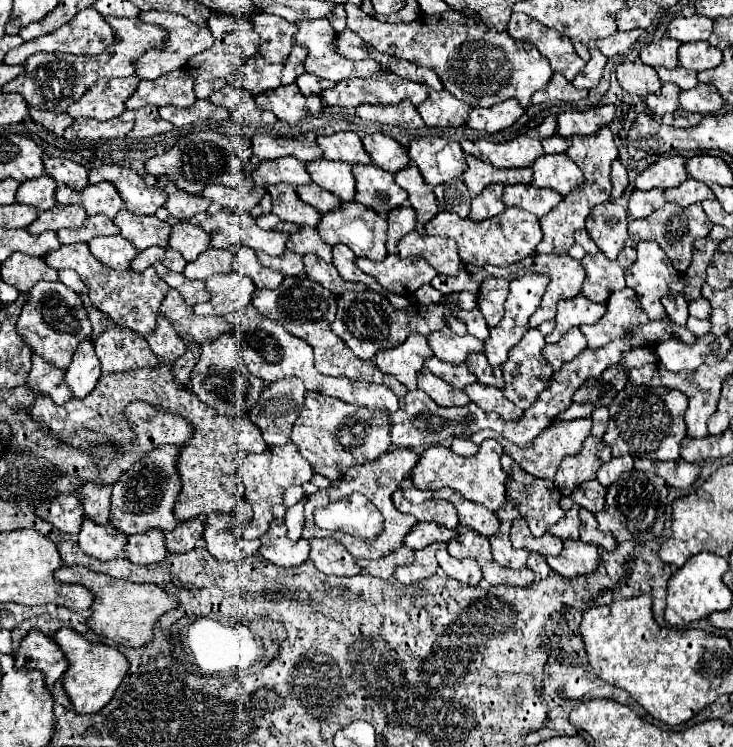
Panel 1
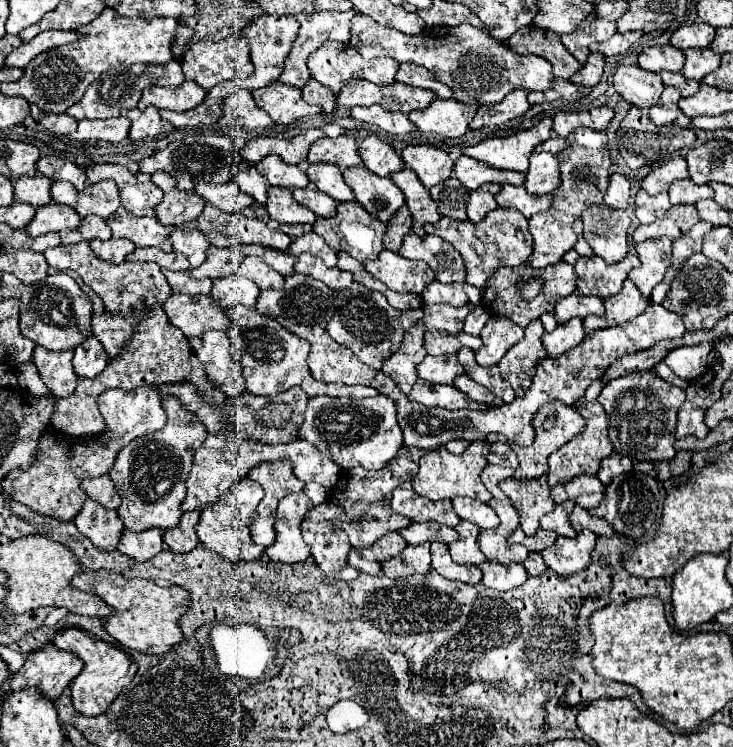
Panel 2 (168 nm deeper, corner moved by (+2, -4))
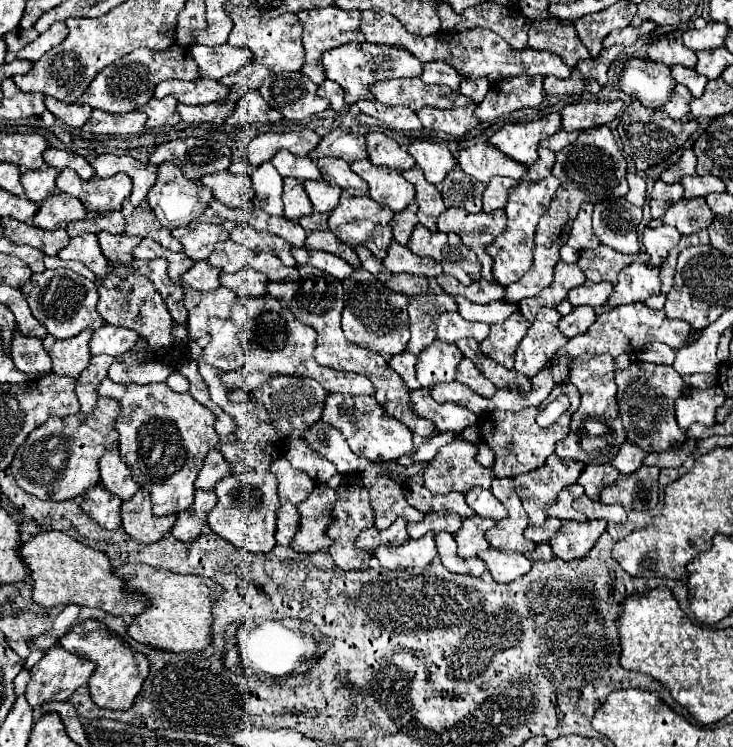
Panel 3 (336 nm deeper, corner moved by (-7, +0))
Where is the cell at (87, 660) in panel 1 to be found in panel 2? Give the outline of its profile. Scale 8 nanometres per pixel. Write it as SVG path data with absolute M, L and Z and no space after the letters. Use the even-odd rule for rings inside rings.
M76 627L62 629L62 631L58 631L54 635L52 643L58 649L66 649L66 651L70 651L72 655L76 655L76 657L80 657L84 661L84 669L70 683L70 689L72 689L72 703L74 703L76 711L86 715L86 717L96 717L96 715L104 713L112 705L112 701L120 695L120 691L136 675L136 663L122 649L114 647L112 643L106 643L106 641L90 637L82 629L76 629Z

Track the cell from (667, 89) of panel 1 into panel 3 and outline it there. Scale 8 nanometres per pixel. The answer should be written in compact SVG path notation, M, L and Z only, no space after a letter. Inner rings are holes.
M677 85L671 99L663 105L663 111L671 117L671 119L681 119L689 113L689 101L691 101L691 93L685 85Z

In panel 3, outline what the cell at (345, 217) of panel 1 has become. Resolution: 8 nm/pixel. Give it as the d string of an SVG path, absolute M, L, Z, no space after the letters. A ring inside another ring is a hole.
M343 195L339 205L333 209L331 217L329 217L329 229L331 233L337 235L337 239L341 239L347 245L363 245L367 247L375 257L383 259L387 255L389 243L393 239L391 235L391 219L393 219L393 211L389 207L377 205L371 197L351 197L351 195Z

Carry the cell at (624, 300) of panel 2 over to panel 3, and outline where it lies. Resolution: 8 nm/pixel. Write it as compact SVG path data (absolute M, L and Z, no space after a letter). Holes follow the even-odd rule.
M633 263L625 271L621 271L621 279L615 285L613 295L607 299L607 305L619 307L625 303L645 301L651 295L657 295L659 291L661 291L659 269L647 267L641 263Z

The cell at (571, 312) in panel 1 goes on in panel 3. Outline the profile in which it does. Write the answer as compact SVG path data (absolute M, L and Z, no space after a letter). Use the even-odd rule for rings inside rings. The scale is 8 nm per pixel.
M593 283L593 285L581 285L569 291L567 301L573 307L581 307L581 305L589 305L589 307L601 307L605 305L605 301L609 299L613 291L611 283Z

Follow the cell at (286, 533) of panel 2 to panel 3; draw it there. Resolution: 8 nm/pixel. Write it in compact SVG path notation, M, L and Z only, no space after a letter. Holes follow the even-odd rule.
M317 483L313 495L297 505L301 515L299 529L291 541L291 547L299 553L327 551L331 539L325 535L327 523L331 519L331 503L335 501L335 491L325 483Z

